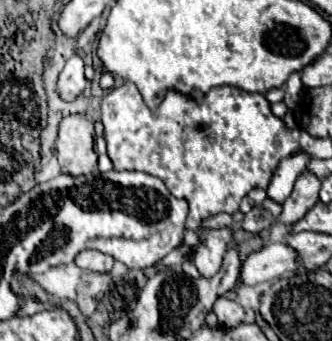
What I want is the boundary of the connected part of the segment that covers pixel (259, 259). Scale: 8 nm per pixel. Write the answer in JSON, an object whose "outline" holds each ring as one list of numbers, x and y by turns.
{"outline":[[286,243,266,245,254,253,250,253,240,269,242,285,258,285,270,283,286,273,294,273,298,269,296,253]]}

